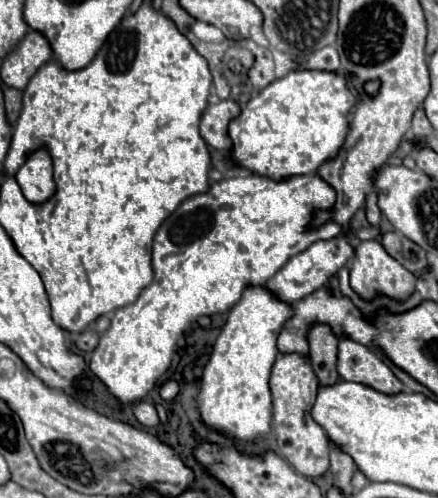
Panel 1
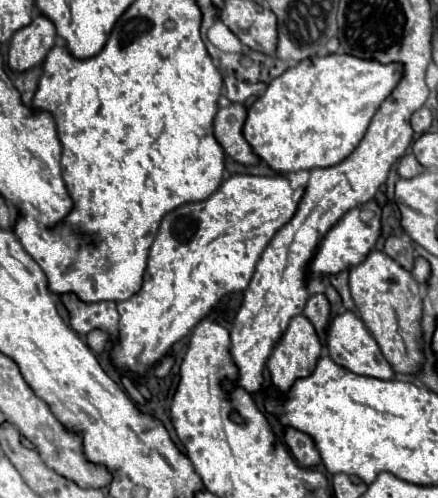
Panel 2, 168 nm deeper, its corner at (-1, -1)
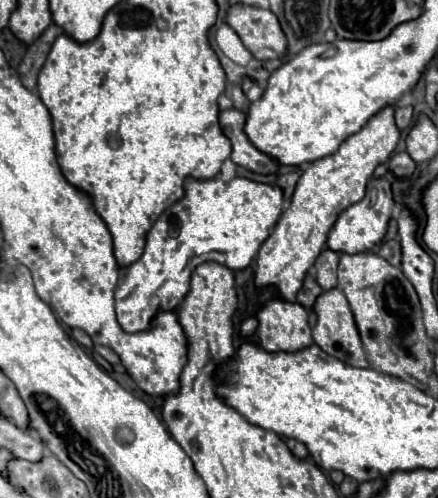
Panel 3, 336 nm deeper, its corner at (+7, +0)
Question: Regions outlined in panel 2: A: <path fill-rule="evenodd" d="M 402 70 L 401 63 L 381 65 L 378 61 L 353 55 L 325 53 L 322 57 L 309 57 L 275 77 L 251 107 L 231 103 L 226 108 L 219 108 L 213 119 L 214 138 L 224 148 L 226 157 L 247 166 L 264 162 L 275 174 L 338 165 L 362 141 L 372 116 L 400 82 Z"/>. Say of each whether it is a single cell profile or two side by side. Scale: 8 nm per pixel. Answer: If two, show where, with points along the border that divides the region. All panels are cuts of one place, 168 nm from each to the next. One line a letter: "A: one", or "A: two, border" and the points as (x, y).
A: two, border (247, 108), (245, 120), (241, 127), (241, 135), (251, 151), (260, 160)

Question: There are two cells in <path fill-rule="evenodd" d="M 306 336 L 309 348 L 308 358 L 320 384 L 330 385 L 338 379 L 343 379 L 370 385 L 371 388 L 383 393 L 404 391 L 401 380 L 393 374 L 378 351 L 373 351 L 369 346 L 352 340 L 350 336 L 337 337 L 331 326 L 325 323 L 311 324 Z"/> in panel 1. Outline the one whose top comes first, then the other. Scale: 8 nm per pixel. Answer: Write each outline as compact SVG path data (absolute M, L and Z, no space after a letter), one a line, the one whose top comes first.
M313 323L307 332L310 362L320 384L340 379L337 372L338 337L329 324Z
M350 336L338 337L336 367L340 379L370 385L383 393L404 391L401 380L393 374L379 352L352 340Z

